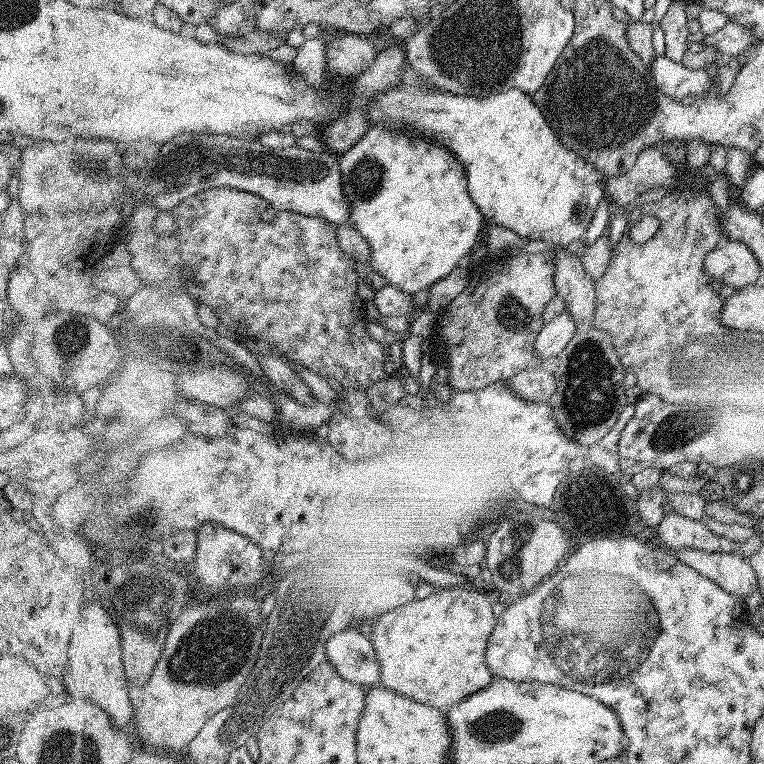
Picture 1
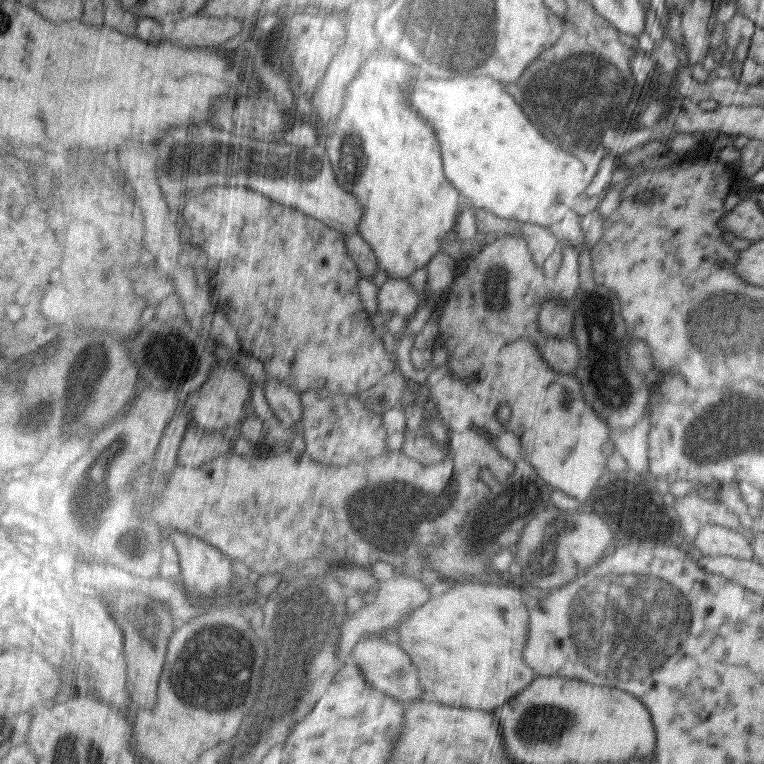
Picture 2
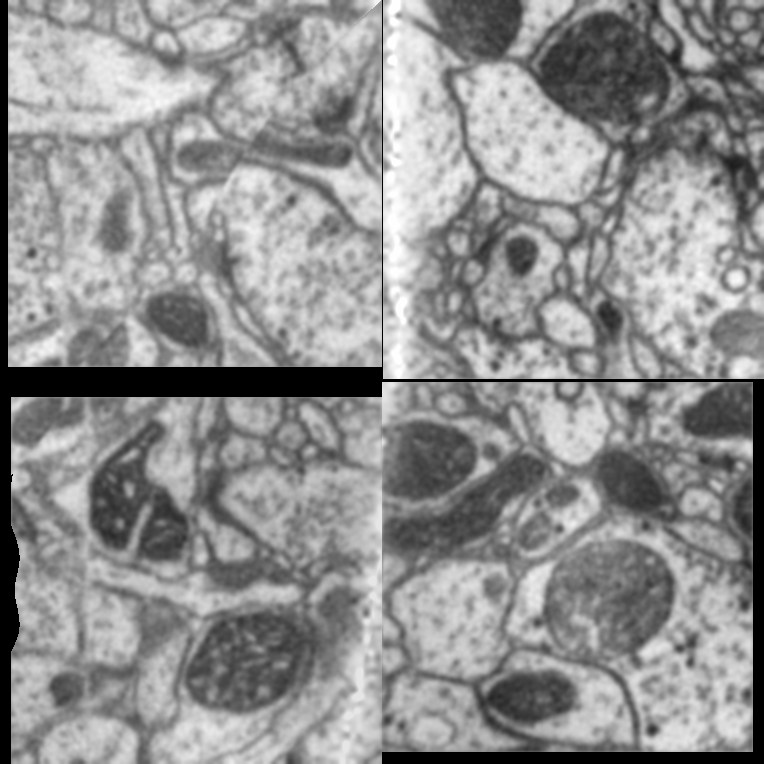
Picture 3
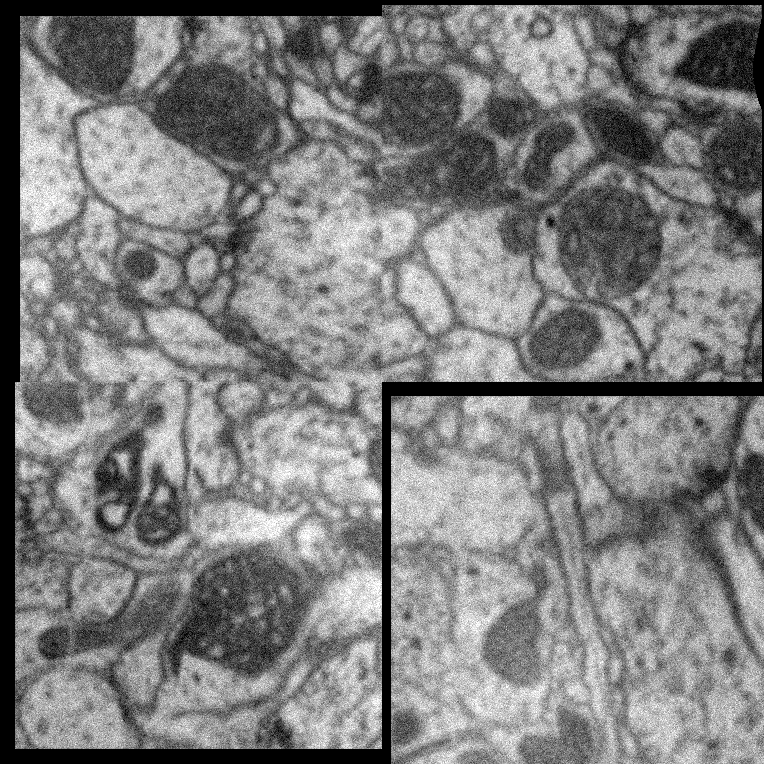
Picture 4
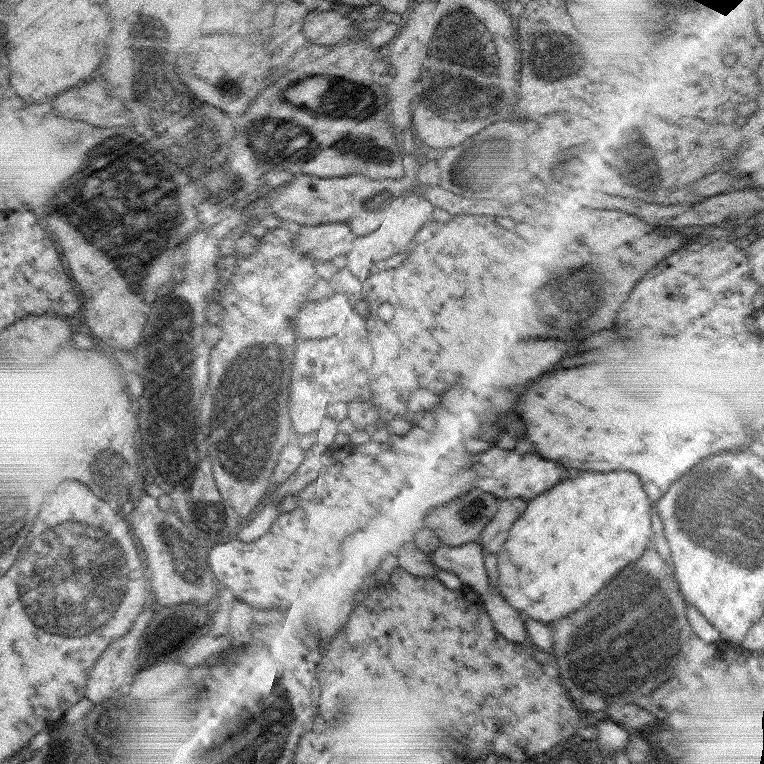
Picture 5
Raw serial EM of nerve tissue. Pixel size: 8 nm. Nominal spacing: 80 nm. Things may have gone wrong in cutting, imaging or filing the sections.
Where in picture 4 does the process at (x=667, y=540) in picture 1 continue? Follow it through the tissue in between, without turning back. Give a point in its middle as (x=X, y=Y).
(x=680, y=146)

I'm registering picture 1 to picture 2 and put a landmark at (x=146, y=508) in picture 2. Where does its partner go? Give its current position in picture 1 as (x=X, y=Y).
(x=162, y=482)

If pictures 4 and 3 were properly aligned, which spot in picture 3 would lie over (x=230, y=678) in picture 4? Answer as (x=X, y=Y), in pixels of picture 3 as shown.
(x=245, y=724)

